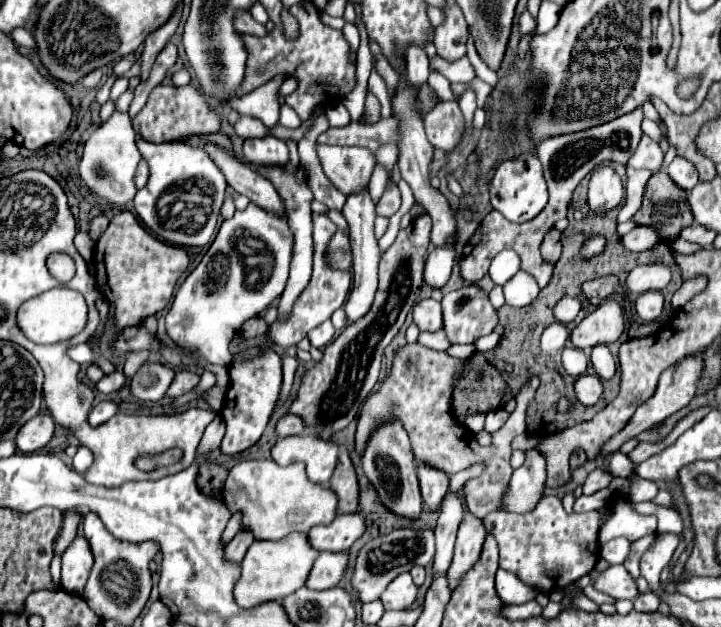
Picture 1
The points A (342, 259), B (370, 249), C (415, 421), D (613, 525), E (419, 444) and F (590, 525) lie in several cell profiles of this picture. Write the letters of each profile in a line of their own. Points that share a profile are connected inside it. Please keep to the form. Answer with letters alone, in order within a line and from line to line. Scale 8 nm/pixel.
A
B
C E
D
F

